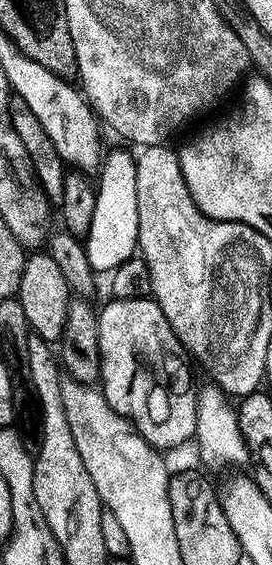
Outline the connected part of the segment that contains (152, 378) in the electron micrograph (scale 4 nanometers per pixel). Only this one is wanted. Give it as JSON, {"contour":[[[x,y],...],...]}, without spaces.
{"contour":[[[108,299],[108,304],[98,309],[100,338],[100,374],[103,397],[145,438],[154,448],[166,450],[190,441],[197,426],[196,385],[191,385],[191,368],[185,349],[175,337],[161,306],[153,299]]]}

